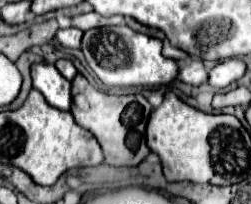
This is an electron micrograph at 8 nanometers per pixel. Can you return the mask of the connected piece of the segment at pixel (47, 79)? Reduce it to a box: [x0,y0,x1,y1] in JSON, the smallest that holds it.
[31,63,71,111]

